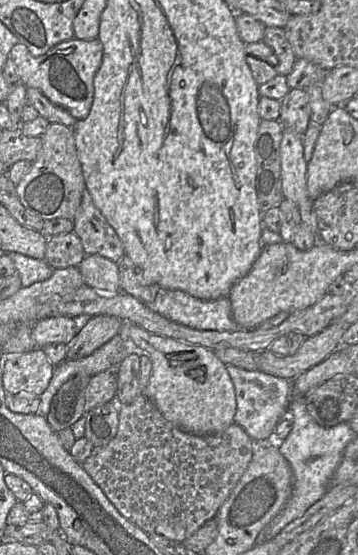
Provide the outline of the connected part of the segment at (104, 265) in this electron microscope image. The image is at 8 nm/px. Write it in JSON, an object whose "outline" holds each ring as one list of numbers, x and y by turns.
{"outline":[[86,255,77,266,84,284,98,292,119,292,120,277,117,263,100,255]]}

